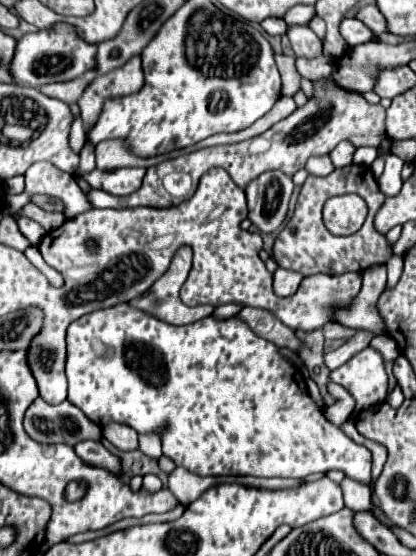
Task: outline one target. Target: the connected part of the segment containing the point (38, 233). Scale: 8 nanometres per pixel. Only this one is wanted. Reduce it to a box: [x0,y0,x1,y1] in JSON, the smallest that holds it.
[19,217,47,247]

